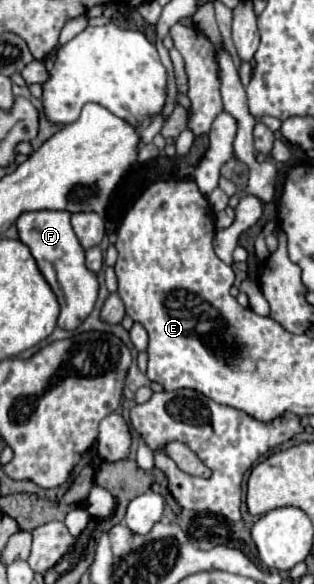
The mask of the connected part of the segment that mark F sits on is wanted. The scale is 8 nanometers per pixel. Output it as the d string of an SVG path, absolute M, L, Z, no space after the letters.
M37 210L37 212L23 212L17 218L19 240L31 250L43 278L59 298L61 314L57 324L65 330L73 330L81 324L83 316L89 316L99 292L99 280L93 270L85 264L85 250L79 244L71 222L71 214L67 210Z

